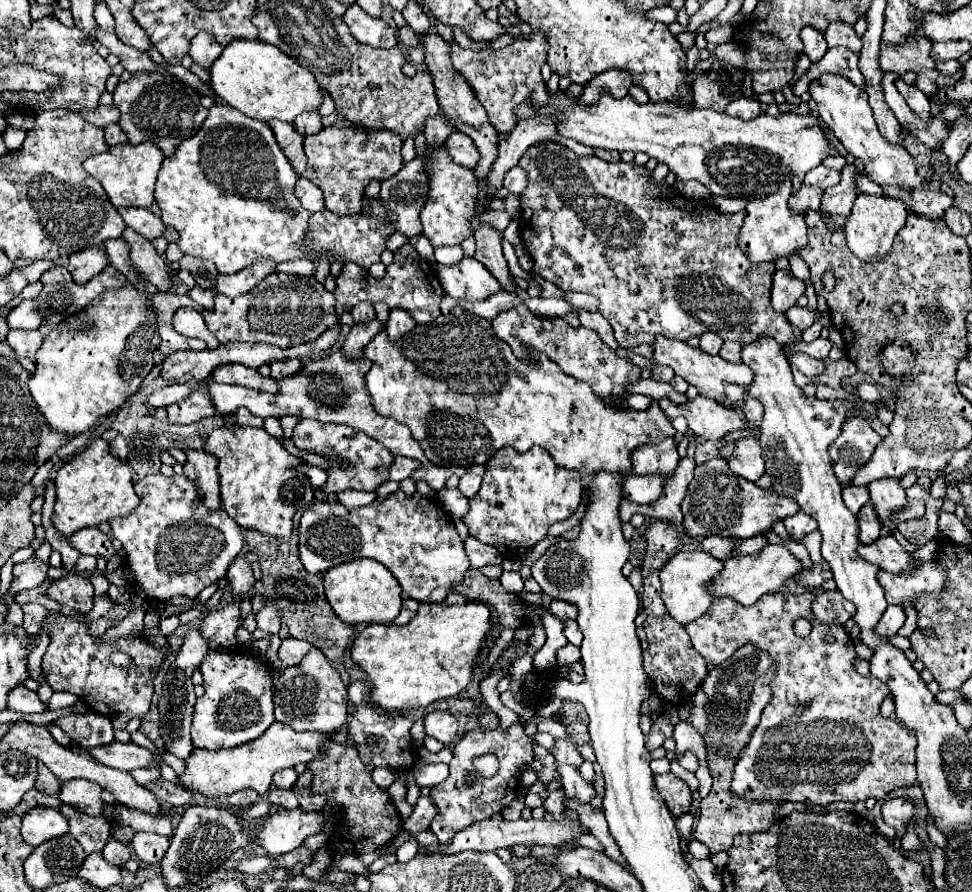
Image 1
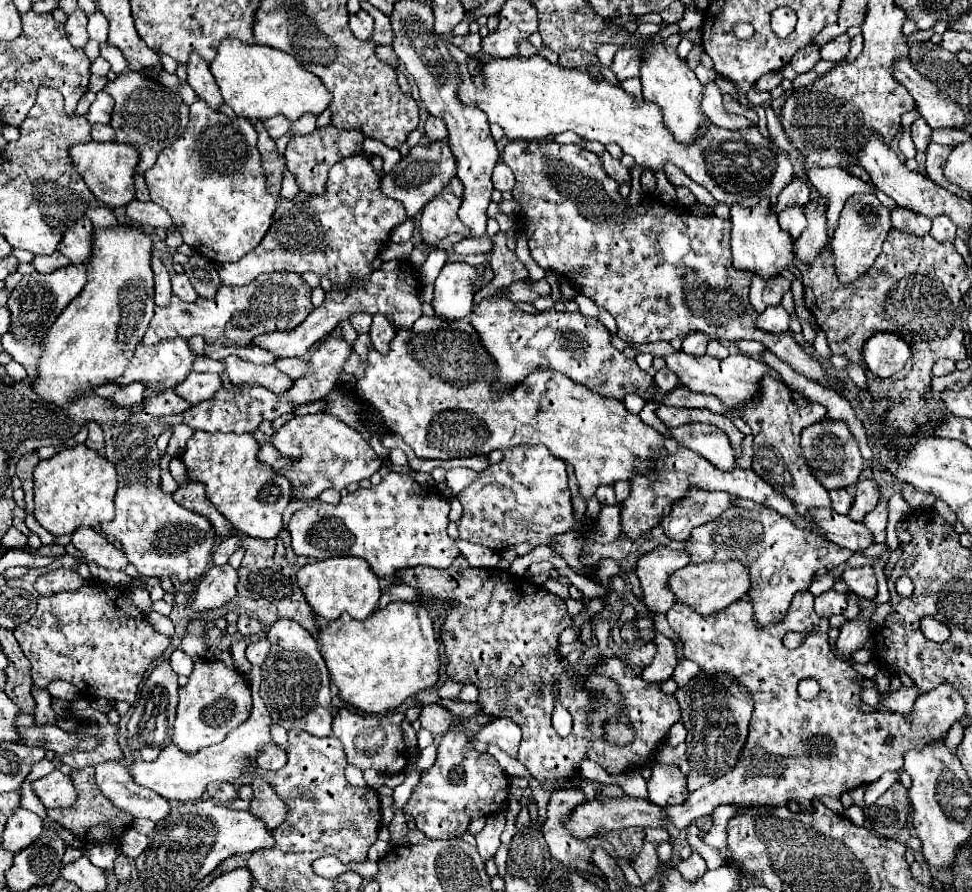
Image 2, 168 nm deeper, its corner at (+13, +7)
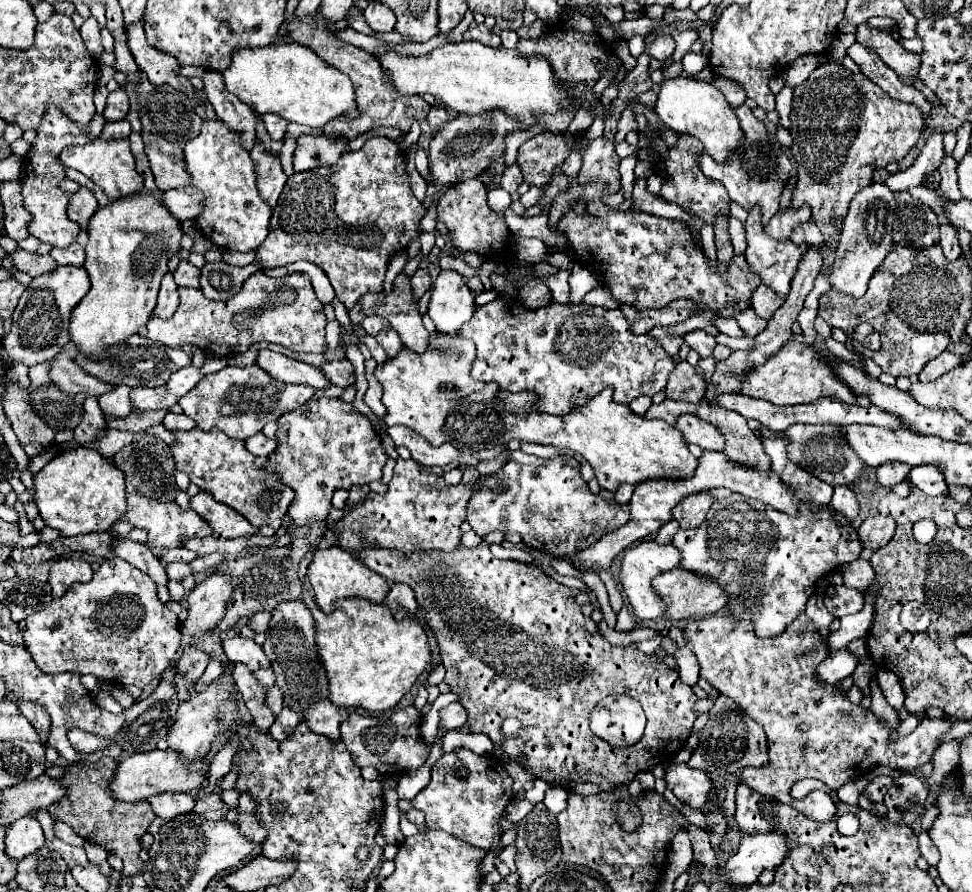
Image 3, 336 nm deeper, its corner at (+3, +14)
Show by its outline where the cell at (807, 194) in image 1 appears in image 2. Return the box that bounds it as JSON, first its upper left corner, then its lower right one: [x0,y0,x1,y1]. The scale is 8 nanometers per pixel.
[777,205,807,239]

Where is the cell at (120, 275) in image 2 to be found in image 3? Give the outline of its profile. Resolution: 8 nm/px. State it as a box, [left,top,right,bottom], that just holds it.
[71,194,183,356]

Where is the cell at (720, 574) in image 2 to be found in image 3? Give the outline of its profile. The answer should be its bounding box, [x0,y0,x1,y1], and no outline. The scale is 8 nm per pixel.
[651,568,727,622]

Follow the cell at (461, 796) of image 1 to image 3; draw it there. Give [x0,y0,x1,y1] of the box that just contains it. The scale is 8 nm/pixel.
[411,750,513,848]

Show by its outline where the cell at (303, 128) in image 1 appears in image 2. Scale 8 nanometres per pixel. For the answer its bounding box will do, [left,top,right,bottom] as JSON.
[265,115,291,139]

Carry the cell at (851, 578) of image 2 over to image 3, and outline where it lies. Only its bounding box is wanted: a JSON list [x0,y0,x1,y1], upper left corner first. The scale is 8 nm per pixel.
[843,560,873,592]

